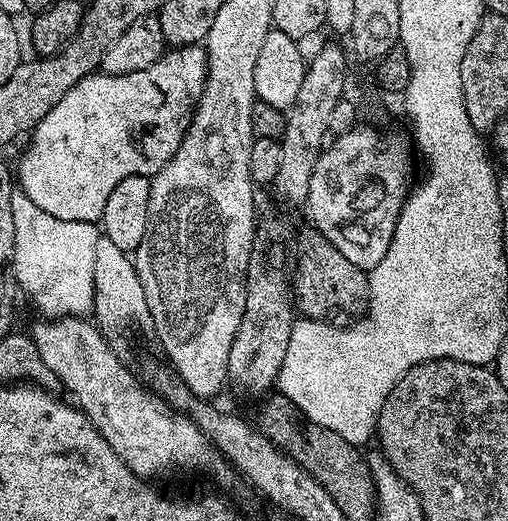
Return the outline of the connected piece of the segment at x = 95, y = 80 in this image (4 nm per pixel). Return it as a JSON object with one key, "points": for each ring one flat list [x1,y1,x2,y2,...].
{"points":[[202,45,167,50,151,67,136,73,127,75,95,73,84,77,76,85,72,85,72,89,68,89,68,93,64,93,64,97,60,97,60,101,56,101,56,105,52,105,52,109,48,109,48,113,34,126,33,131,29,132,30,144,27,145,26,152,23,153,22,160,18,163,18,171,16,167,17,186,33,203,40,205,40,209,44,209,44,213,48,213,52,217,60,217,60,221,84,221,97,224,104,213,104,205,108,205,108,197,112,197,112,189,116,189,116,185,120,185,120,181,137,175,152,177,157,171,164,169,164,165,168,165,168,161,174,156,176,149,180,149,180,145,184,141,186,130,190,127,194,111,198,108,198,102,205,87,206,48]]}

